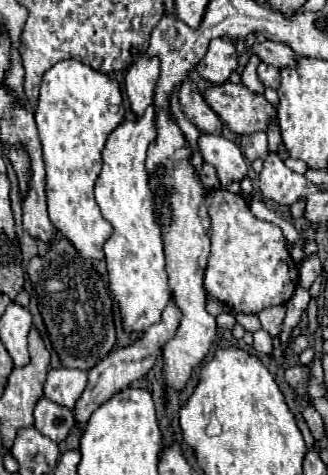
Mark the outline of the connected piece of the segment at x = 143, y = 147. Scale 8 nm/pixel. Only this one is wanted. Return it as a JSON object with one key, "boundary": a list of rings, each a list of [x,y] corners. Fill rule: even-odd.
{"boundary":[[[151,105],[141,119],[135,121],[123,121],[119,129],[115,129],[105,145],[103,151],[103,169],[95,185],[95,199],[101,207],[101,215],[113,225],[113,235],[105,243],[105,261],[107,261],[107,277],[109,277],[109,291],[113,299],[119,305],[119,317],[125,333],[143,333],[151,325],[161,323],[161,313],[169,305],[169,285],[167,285],[167,273],[165,273],[165,253],[163,253],[163,241],[161,241],[161,229],[155,223],[155,211],[153,211],[153,193],[149,191],[149,175],[145,171],[145,155],[149,143],[155,139],[155,107]]]}

